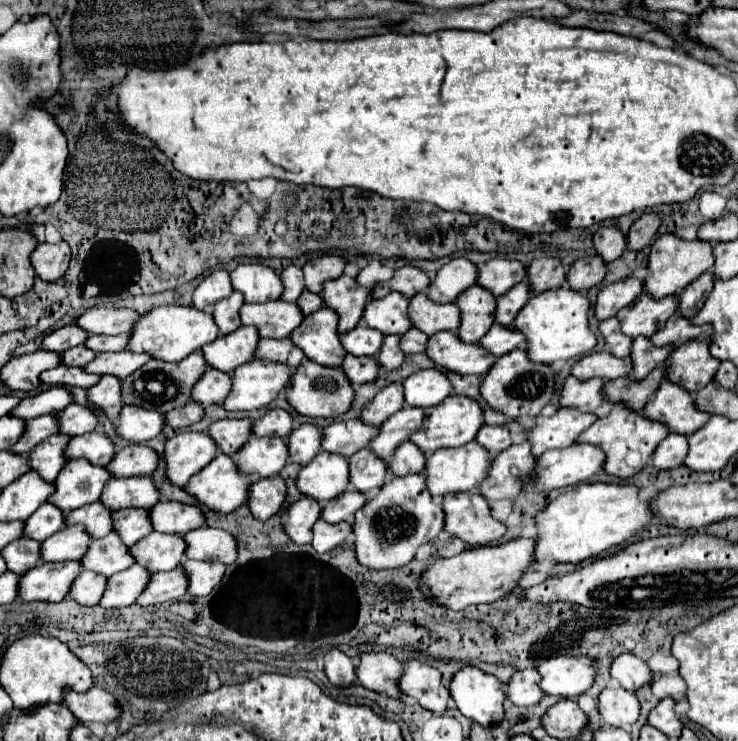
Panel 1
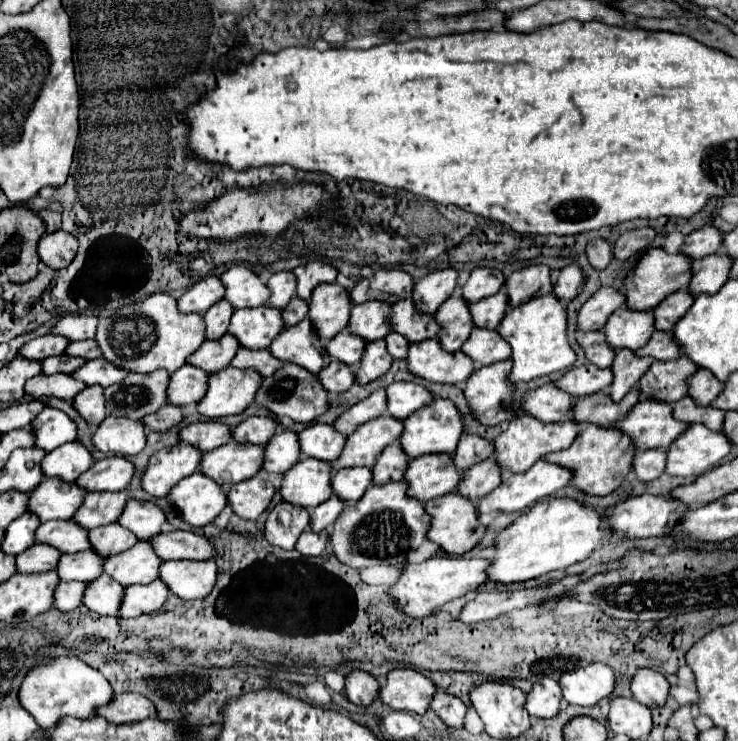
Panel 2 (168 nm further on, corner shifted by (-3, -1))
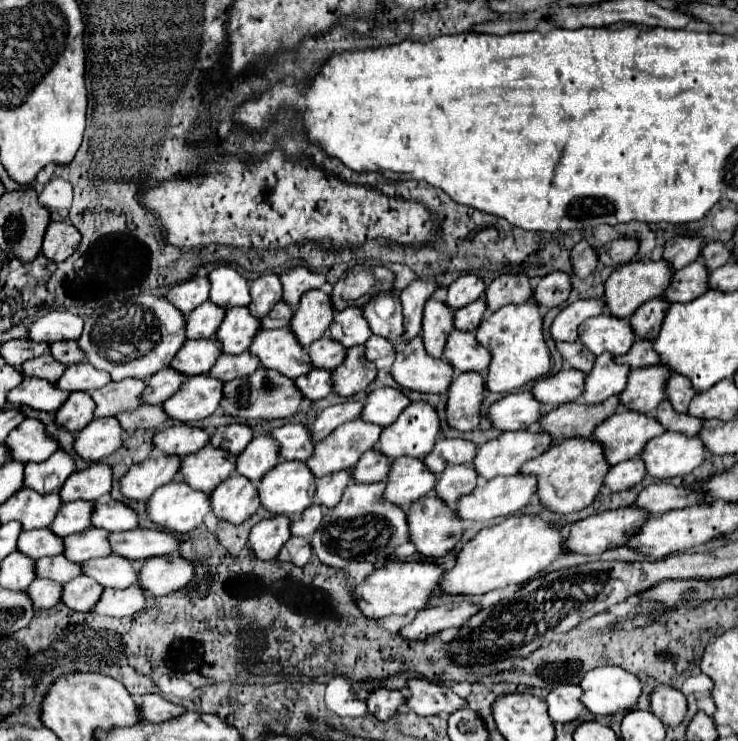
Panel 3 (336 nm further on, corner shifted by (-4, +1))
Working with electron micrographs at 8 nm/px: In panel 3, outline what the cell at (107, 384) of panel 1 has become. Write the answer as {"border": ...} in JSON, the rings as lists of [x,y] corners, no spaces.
{"border":[[[74,391],[58,409],[56,419],[70,431],[82,431],[94,419],[94,407],[96,405],[86,391]]]}

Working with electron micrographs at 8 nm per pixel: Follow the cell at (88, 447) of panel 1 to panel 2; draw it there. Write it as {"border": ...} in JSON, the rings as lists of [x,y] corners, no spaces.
{"border":[[[71,441],[47,453],[41,461],[41,471],[45,477],[57,477],[65,483],[73,483],[89,469],[89,465],[93,465],[91,453],[79,441]]]}

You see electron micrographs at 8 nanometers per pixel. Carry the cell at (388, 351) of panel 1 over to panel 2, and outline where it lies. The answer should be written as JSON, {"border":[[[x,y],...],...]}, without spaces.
{"border":[[[383,339],[367,343],[365,353],[359,361],[359,369],[355,369],[355,381],[359,385],[367,385],[373,379],[385,375],[389,367],[391,367],[391,357],[389,357],[389,353],[385,353]]]}

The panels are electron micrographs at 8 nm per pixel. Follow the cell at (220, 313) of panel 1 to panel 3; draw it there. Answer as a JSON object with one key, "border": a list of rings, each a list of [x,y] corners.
{"border":[[[212,301],[202,303],[190,315],[186,315],[186,337],[188,339],[212,339],[222,325],[226,309],[220,309]]]}

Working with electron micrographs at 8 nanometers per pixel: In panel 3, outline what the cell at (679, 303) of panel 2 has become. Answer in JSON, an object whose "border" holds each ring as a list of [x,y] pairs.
{"border":[[[656,297],[654,301],[646,301],[646,305],[638,307],[638,313],[630,317],[630,325],[642,339],[658,337],[658,329],[662,327],[662,319],[670,309],[670,301],[664,297]]]}

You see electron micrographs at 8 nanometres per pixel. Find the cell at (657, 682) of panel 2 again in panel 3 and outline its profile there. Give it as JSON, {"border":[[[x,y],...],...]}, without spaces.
{"border":[[[658,685],[650,693],[650,707],[666,725],[678,725],[686,715],[686,697],[672,685]]]}

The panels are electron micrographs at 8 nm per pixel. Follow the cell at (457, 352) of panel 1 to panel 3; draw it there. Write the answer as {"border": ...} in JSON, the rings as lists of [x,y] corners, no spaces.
{"border":[[[414,337],[398,351],[392,367],[392,377],[400,387],[420,393],[444,393],[452,383],[454,367],[446,359],[434,359],[426,353],[422,337]]]}

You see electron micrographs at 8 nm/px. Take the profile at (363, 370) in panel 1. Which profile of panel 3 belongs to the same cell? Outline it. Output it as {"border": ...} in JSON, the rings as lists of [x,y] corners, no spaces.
{"border":[[[314,367],[310,373],[298,377],[296,385],[298,385],[298,389],[302,389],[302,393],[304,393],[306,399],[310,399],[310,401],[324,399],[326,395],[330,395],[334,391],[332,371]]]}

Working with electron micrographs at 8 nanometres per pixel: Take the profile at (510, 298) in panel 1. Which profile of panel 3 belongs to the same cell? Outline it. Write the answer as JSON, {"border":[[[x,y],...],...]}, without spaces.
{"border":[[[478,299],[462,309],[456,311],[456,327],[460,331],[476,331],[484,319],[484,313],[486,313],[486,301],[484,299]]]}

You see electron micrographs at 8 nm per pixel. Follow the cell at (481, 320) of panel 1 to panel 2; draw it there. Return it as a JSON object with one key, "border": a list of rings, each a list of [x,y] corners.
{"border":[[[449,297],[447,301],[443,301],[433,317],[437,319],[437,323],[441,323],[437,339],[441,343],[441,349],[447,353],[459,351],[459,347],[465,343],[475,327],[469,305],[461,297]]]}

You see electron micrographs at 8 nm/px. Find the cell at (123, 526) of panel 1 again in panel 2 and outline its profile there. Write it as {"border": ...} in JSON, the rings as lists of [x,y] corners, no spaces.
{"border":[[[109,523],[103,527],[91,529],[89,543],[91,543],[91,551],[95,551],[103,559],[107,559],[107,557],[113,557],[113,555],[123,553],[125,549],[133,547],[137,543],[137,537],[131,535],[131,531],[121,527],[119,523]]]}

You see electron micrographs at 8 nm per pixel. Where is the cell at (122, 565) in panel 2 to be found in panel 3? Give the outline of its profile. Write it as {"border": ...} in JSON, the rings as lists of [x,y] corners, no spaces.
{"border":[[[112,553],[108,557],[98,557],[82,563],[82,571],[102,587],[126,589],[138,581],[140,563]]]}

